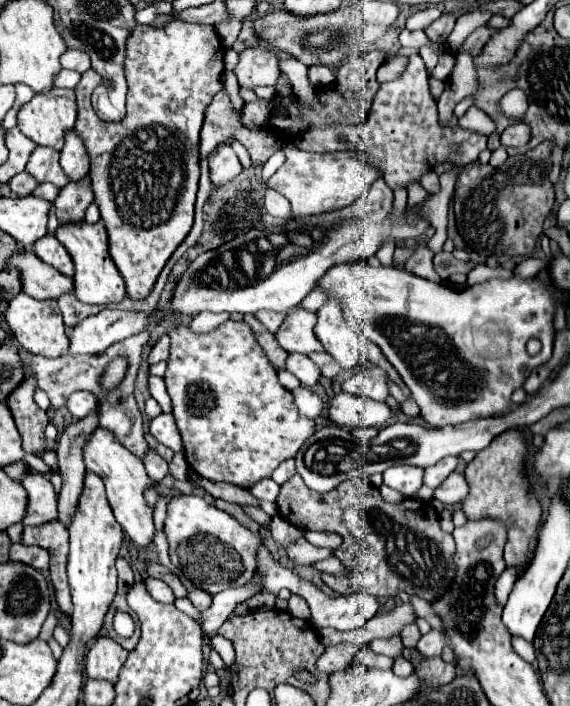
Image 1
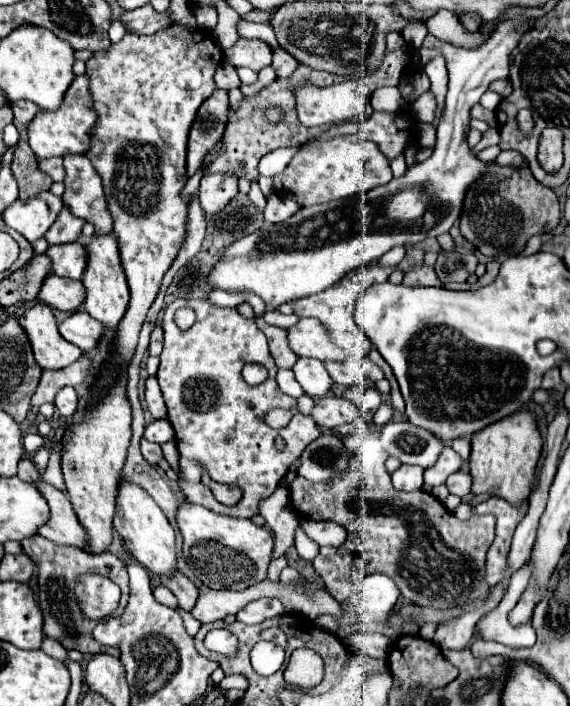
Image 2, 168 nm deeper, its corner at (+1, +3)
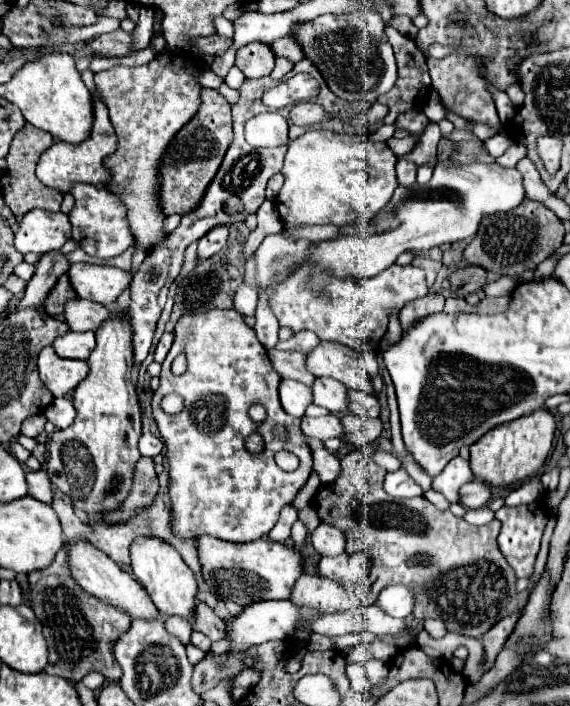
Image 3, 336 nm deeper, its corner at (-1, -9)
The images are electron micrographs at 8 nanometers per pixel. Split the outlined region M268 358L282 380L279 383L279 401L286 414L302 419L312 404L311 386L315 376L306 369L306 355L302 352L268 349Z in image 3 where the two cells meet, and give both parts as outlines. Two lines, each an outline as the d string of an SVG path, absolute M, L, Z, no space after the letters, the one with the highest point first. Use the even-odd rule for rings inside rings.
M268 349L268 358L282 379L297 380L311 387L315 376L306 369L306 355L302 352Z
M282 379L279 383L279 401L286 414L302 419L307 407L312 404L311 387L297 380Z

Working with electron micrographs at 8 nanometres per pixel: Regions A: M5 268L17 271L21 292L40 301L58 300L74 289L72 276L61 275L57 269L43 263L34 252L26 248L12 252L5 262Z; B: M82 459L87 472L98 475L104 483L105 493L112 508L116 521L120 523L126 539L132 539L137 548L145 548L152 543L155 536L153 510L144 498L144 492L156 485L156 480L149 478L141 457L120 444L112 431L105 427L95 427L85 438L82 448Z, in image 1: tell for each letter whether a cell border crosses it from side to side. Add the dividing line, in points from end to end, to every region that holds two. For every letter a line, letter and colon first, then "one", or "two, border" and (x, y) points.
A: one
B: one

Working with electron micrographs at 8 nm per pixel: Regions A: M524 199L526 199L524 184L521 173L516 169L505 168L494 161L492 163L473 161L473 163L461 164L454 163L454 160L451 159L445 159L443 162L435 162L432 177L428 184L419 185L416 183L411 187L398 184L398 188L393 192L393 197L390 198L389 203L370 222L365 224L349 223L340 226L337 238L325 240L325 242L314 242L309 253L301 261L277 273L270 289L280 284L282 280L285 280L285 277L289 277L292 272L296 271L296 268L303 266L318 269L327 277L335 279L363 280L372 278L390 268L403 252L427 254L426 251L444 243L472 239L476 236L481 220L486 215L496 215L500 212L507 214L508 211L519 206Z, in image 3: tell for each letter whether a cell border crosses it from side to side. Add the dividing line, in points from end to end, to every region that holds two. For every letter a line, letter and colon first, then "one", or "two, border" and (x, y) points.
A: one

